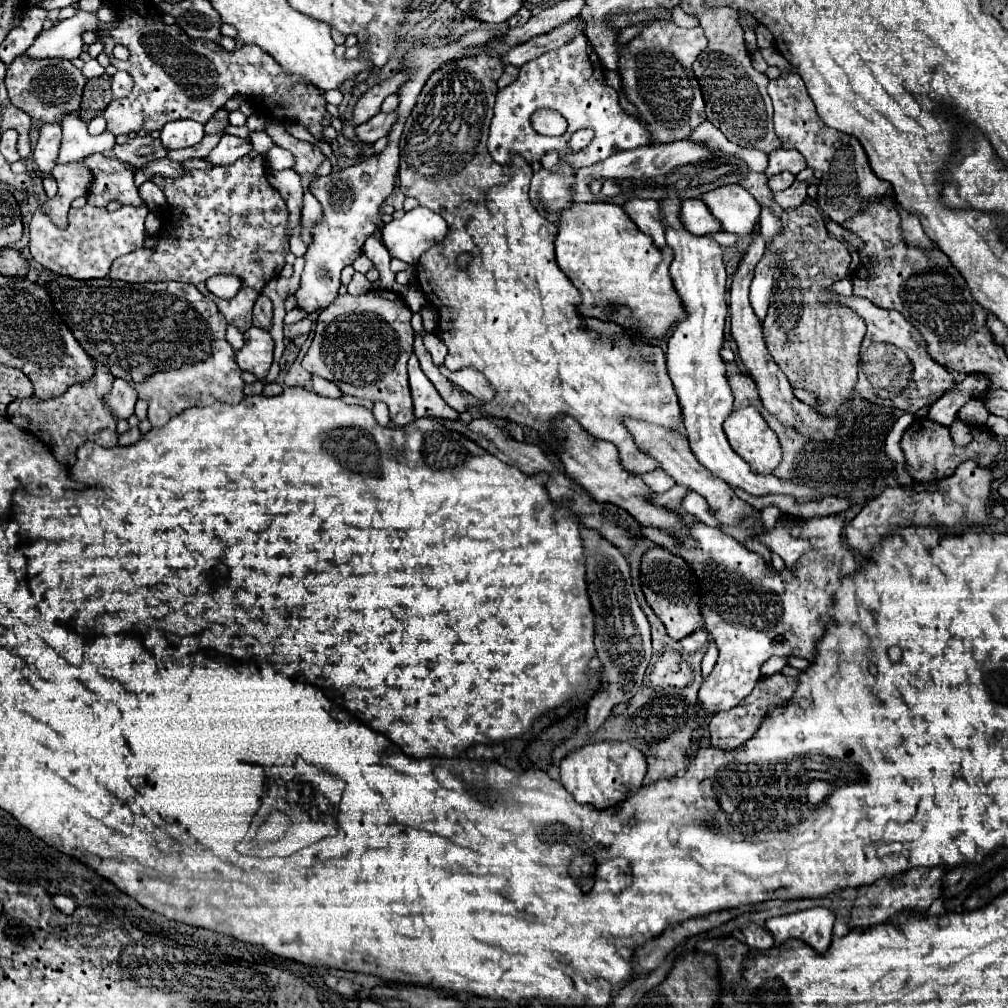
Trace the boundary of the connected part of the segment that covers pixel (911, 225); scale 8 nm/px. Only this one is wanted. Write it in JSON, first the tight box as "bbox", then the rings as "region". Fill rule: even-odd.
{"bbox":[900,209,932,249],"region":[[[900,209],[900,215],[902,215],[902,231],[904,231],[904,239],[908,245],[916,245],[916,247],[922,247],[922,249],[932,249],[932,241],[926,237],[918,217],[906,213],[904,209]]]}

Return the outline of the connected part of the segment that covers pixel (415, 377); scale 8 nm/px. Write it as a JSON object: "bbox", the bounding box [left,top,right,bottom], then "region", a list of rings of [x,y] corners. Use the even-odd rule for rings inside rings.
{"bbox":[408,353,460,419],"region":[[[414,353],[408,359],[408,375],[410,375],[410,389],[414,399],[414,413],[416,417],[430,417],[430,419],[460,419],[460,413],[450,409],[446,401],[436,393],[436,387],[428,381],[428,377],[422,373],[418,359]]]}

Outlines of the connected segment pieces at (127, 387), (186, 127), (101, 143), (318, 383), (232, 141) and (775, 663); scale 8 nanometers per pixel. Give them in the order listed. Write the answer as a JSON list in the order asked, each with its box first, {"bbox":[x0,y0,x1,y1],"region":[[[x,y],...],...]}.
[{"bbox":[104,379,138,419],"region":[[[114,379],[112,391],[104,399],[104,403],[114,411],[118,419],[128,419],[134,413],[136,401],[138,401],[136,389],[124,379]]]},{"bbox":[160,119,204,149],"region":[[[182,119],[182,121],[172,121],[160,131],[160,141],[166,149],[184,149],[200,143],[204,137],[204,125]]]},{"bbox":[56,113,116,163],"region":[[[70,113],[62,120],[62,145],[58,153],[56,163],[70,163],[70,161],[82,161],[84,157],[92,153],[104,153],[116,145],[116,137],[110,131],[104,131],[98,137],[92,137],[86,129],[86,123]]]},{"bbox":[312,375,342,397],"region":[[[314,375],[312,383],[314,383],[312,391],[318,393],[318,395],[322,395],[322,397],[342,397],[342,391],[332,381],[326,381],[326,379]]]},{"bbox":[206,135,252,165],"region":[[[224,135],[220,139],[220,143],[210,151],[210,155],[206,157],[210,163],[214,165],[230,165],[236,159],[244,157],[246,153],[252,151],[252,143],[250,139],[240,139],[234,135]]]},{"bbox":[762,657,786,677],"region":[[[772,657],[772,659],[768,659],[768,661],[762,665],[762,675],[764,675],[764,677],[774,675],[774,673],[782,671],[782,667],[786,667],[786,657]]]}]

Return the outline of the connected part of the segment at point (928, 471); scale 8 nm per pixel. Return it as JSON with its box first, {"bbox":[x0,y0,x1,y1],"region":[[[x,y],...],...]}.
{"bbox":[900,417,1000,483],"region":[[[928,417],[924,419],[916,419],[904,433],[902,441],[900,441],[900,447],[902,447],[902,453],[904,453],[904,463],[906,463],[906,471],[910,473],[910,477],[918,483],[934,483],[934,481],[940,481],[940,479],[946,479],[950,475],[954,475],[956,467],[962,463],[962,461],[968,461],[968,459],[974,459],[980,463],[982,455],[984,455],[984,467],[990,465],[990,461],[998,455],[1000,447],[998,447],[998,441],[994,439],[994,435],[988,431],[988,429],[982,429],[982,427],[974,427],[974,441],[966,447],[958,447],[954,445],[952,437],[950,437],[950,429],[940,425],[940,423],[934,423],[930,421]]]}

